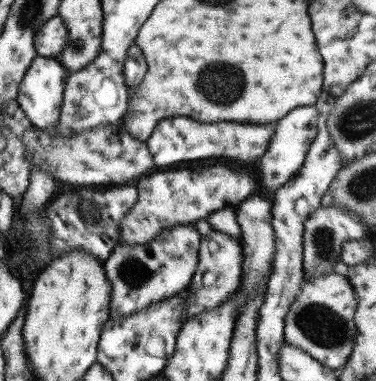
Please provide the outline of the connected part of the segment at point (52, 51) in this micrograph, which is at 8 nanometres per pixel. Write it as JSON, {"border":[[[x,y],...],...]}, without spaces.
{"border":[[[59,16],[49,18],[35,34],[35,50],[42,57],[58,58],[68,42],[69,33],[64,20]]]}

